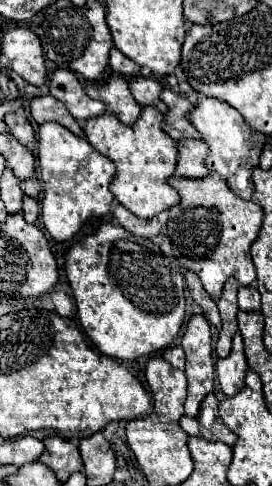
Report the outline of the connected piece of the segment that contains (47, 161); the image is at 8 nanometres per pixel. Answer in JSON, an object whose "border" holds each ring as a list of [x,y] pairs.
{"border":[[[59,123],[39,125],[37,137],[43,181],[43,225],[55,241],[69,241],[89,217],[101,217],[111,211],[113,193],[109,191],[109,183],[115,175],[115,165],[105,155],[97,153],[87,139],[79,139]]]}

